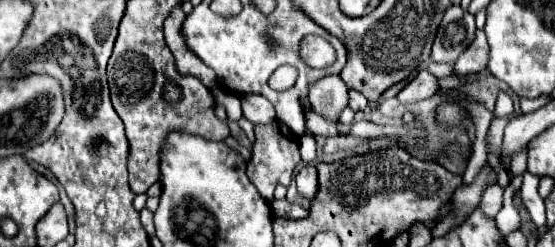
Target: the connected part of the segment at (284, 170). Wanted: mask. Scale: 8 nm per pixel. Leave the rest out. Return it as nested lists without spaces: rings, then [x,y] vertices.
[[[271,123],[271,125],[255,125],[255,145],[253,145],[253,157],[247,163],[247,177],[251,177],[251,183],[257,187],[257,191],[263,195],[263,199],[273,201],[273,191],[277,185],[289,185],[293,169],[299,163],[297,155],[297,135],[283,127],[283,123]]]

